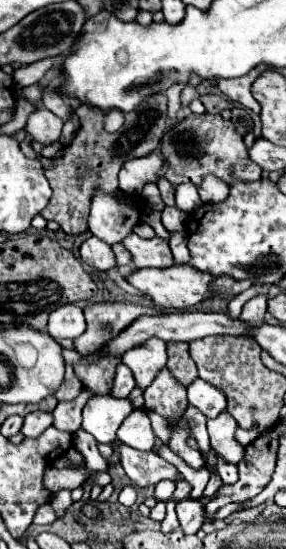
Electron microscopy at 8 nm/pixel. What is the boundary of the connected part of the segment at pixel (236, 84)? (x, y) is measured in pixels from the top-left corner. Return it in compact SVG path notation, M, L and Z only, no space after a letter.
M259 64L259 68L253 68L247 76L217 80L217 86L219 86L219 90L221 90L229 100L239 102L241 106L245 106L245 108L249 108L249 110L254 113L260 114L261 106L255 98L253 98L249 88L251 88L253 82L261 76L263 70L267 70L267 64Z

